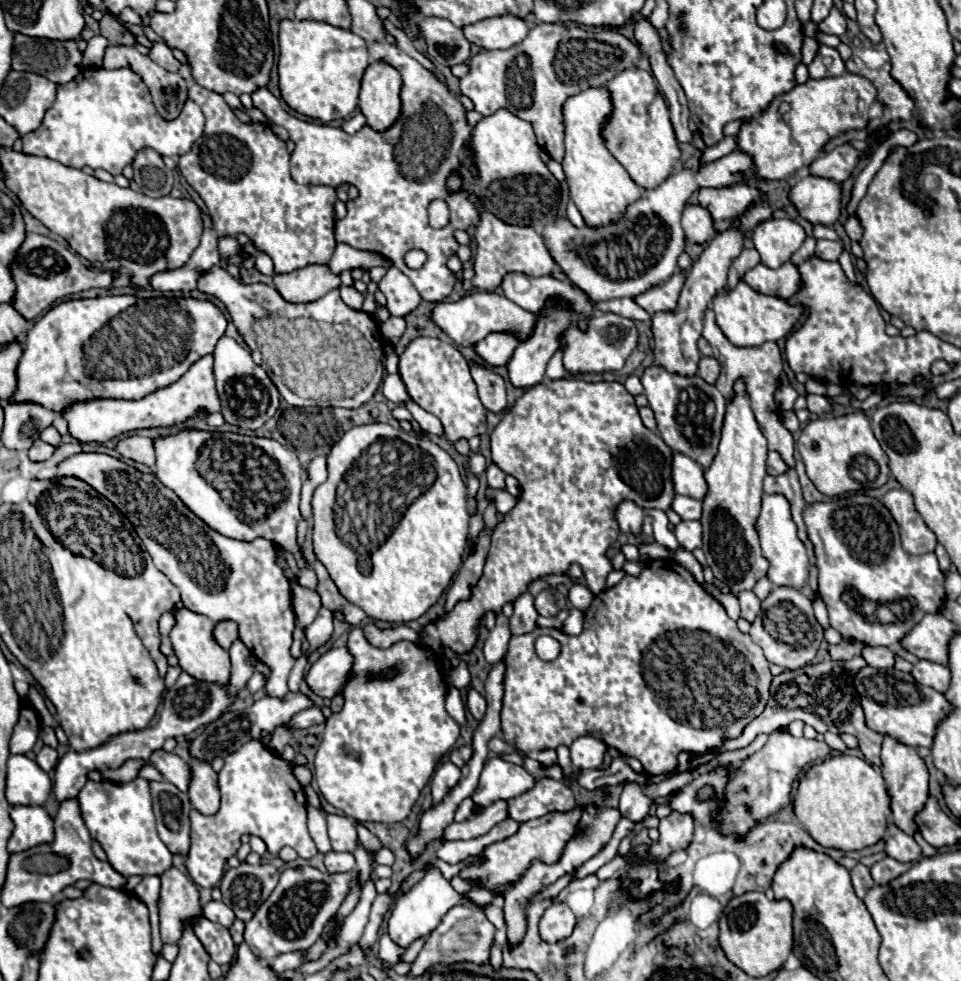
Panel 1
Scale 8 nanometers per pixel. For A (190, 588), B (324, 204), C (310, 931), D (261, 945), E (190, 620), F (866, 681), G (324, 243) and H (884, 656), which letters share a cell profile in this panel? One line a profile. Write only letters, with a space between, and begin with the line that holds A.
A
B G
C D
E
F
H

